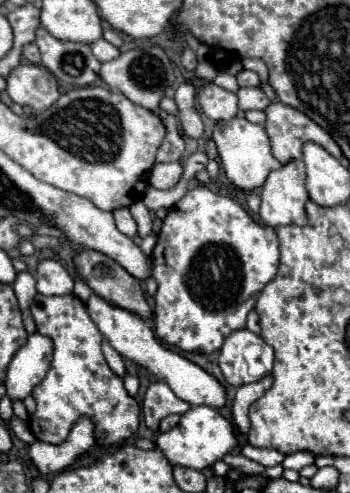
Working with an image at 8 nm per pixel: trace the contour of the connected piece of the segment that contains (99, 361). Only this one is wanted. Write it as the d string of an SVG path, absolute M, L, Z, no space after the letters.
M36 294L30 306L32 318L40 334L48 336L54 344L54 356L46 378L32 390L36 400L36 412L30 416L30 430L36 440L48 444L66 442L72 426L78 418L90 418L94 422L94 432L106 432L106 438L96 438L102 448L120 444L136 434L140 424L140 406L126 392L124 382L116 376L100 350L102 334L98 326L90 320L86 306L72 294L68 296L44 296Z

